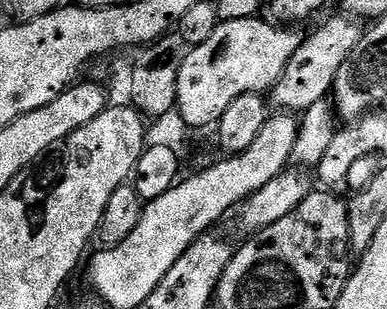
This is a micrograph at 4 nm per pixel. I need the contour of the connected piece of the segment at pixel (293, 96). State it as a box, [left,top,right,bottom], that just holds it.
[269,17,365,112]

